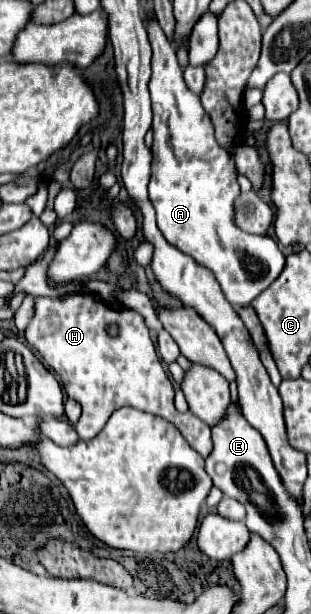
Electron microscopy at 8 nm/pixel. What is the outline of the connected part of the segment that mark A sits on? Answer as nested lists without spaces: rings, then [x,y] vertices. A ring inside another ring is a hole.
[[[145,20],[145,28],[152,48],[149,90],[155,132],[149,198],[157,212],[157,226],[169,244],[213,270],[233,306],[249,306],[281,274],[285,256],[273,238],[245,234],[233,224],[233,200],[239,196],[235,166],[217,144],[199,96],[187,90],[175,48],[167,42],[159,22]]]

